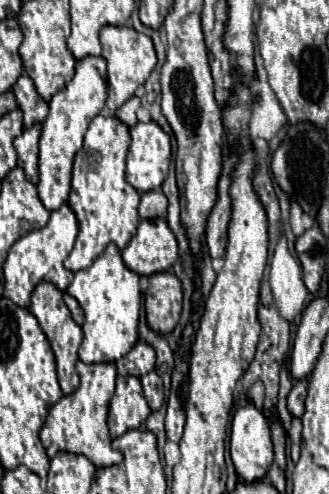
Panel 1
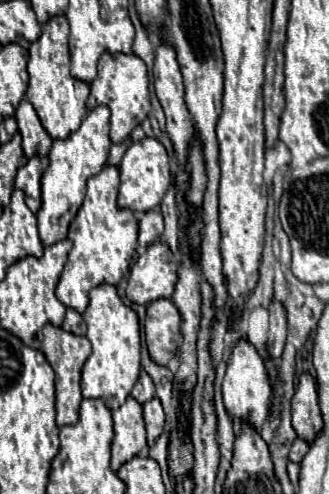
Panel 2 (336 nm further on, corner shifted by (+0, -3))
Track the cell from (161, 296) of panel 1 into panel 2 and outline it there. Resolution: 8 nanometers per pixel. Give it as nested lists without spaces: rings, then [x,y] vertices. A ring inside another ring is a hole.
[[[159,299],[147,305],[145,341],[151,359],[165,365],[177,355],[181,343],[181,315],[171,299]]]

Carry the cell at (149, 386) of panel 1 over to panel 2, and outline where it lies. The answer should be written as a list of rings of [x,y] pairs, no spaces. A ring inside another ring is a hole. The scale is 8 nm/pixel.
[[[157,397],[143,405],[143,415],[145,415],[145,425],[147,425],[147,443],[151,447],[155,439],[163,433],[163,423],[165,423],[165,413]]]

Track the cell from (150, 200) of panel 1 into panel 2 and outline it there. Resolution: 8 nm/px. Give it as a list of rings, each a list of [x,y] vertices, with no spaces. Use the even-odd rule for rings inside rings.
[[[147,211],[139,219],[139,247],[145,249],[163,233],[163,217],[159,211]]]

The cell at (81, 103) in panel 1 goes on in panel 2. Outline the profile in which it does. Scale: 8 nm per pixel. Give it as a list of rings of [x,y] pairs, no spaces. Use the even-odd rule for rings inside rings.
[[[95,107],[81,121],[81,127],[67,139],[55,139],[49,153],[49,167],[41,179],[41,209],[37,213],[39,237],[45,247],[55,245],[67,237],[69,223],[75,219],[85,199],[87,179],[97,175],[109,157],[109,109]]]

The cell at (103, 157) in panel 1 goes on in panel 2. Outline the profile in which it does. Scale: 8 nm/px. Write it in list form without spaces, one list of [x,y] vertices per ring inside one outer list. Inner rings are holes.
[[[105,165],[99,175],[87,181],[85,201],[69,227],[69,241],[73,243],[73,249],[67,257],[55,295],[65,307],[71,307],[79,313],[85,311],[89,303],[89,291],[93,287],[103,283],[117,285],[121,281],[137,247],[137,219],[129,209],[121,209],[117,205],[117,189],[119,171],[117,167]]]

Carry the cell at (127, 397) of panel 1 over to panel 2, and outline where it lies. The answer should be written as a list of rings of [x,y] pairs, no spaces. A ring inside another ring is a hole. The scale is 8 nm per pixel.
[[[129,397],[119,409],[113,411],[113,427],[115,435],[111,443],[111,469],[117,471],[123,463],[147,447],[143,411],[133,397]]]

